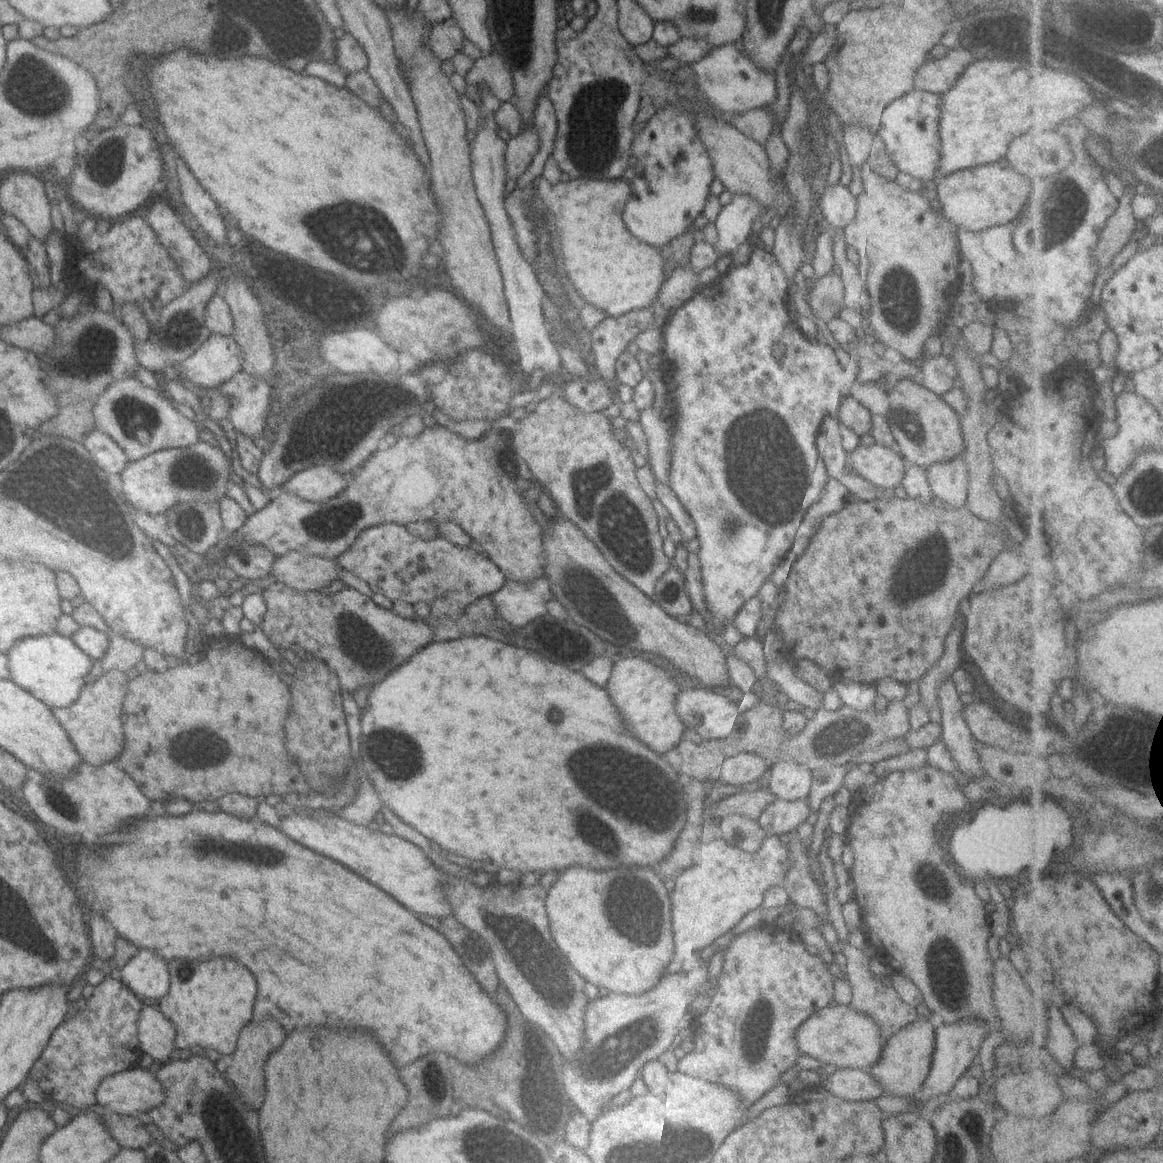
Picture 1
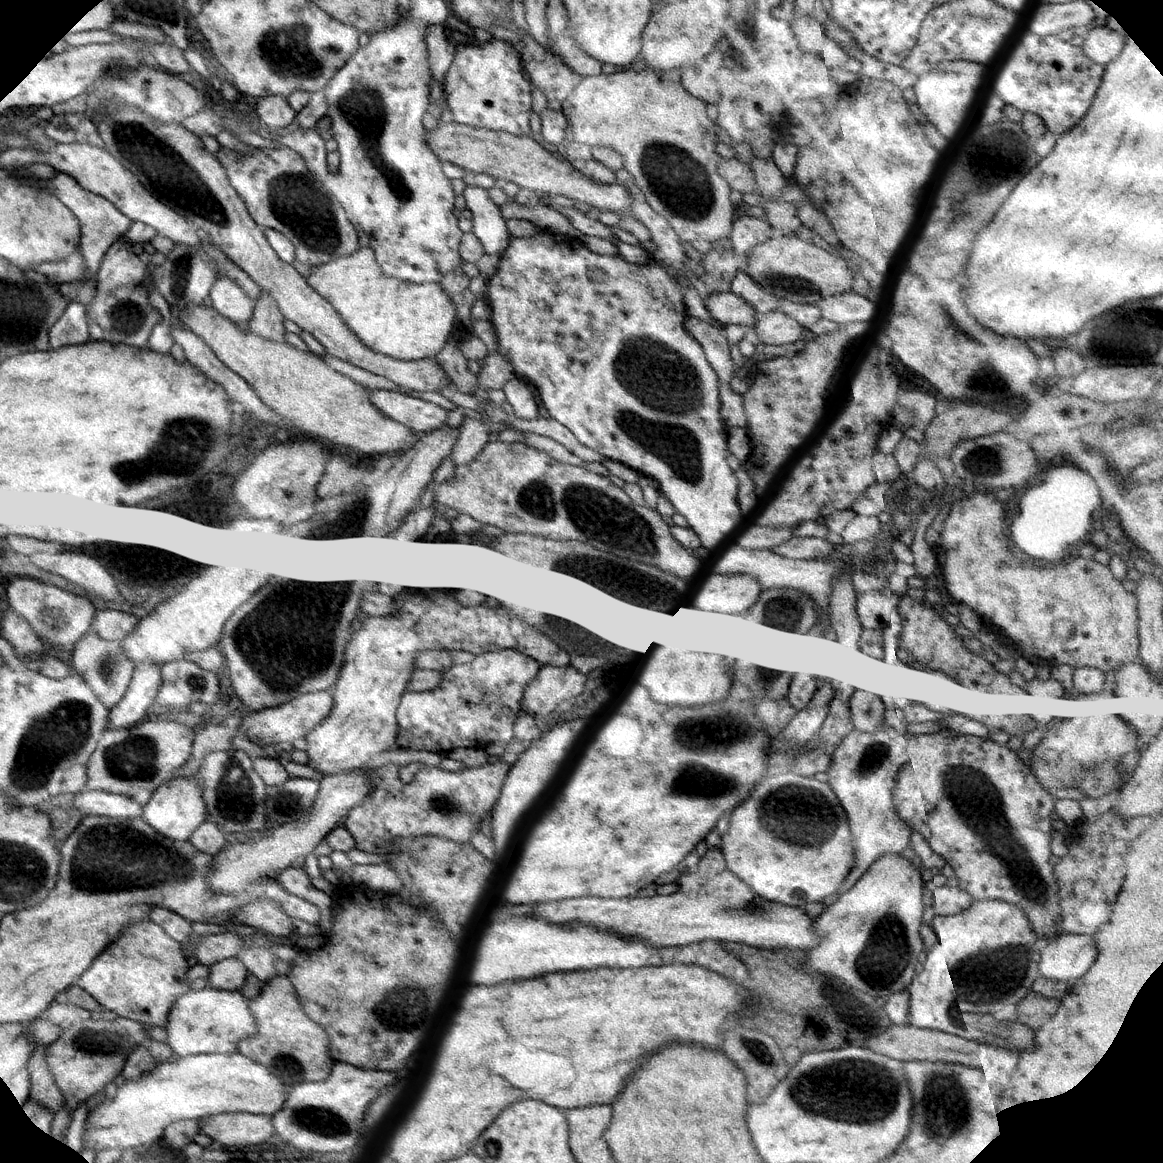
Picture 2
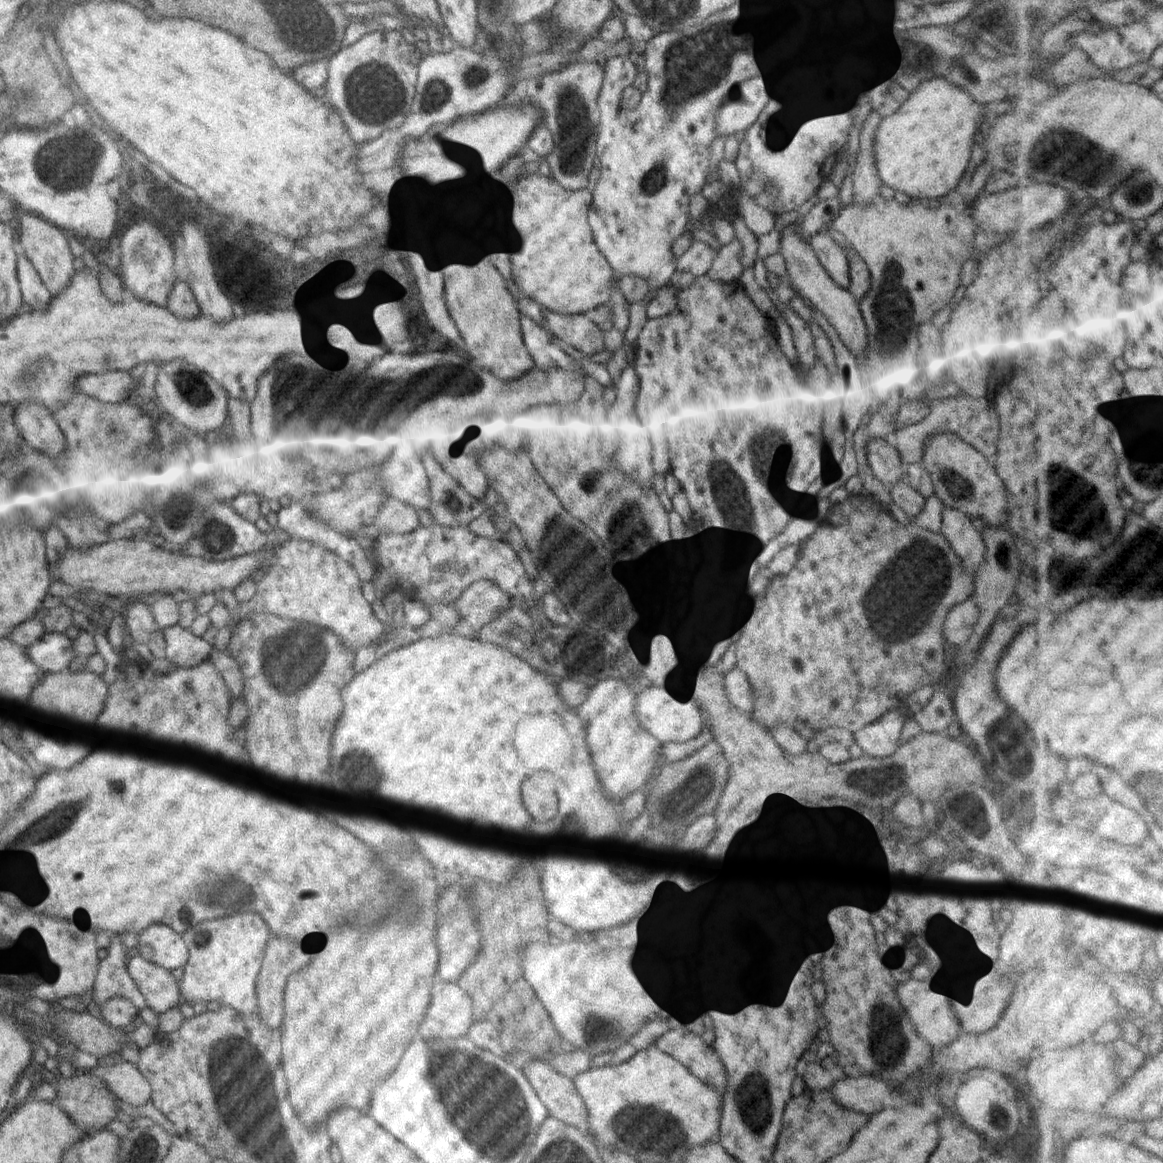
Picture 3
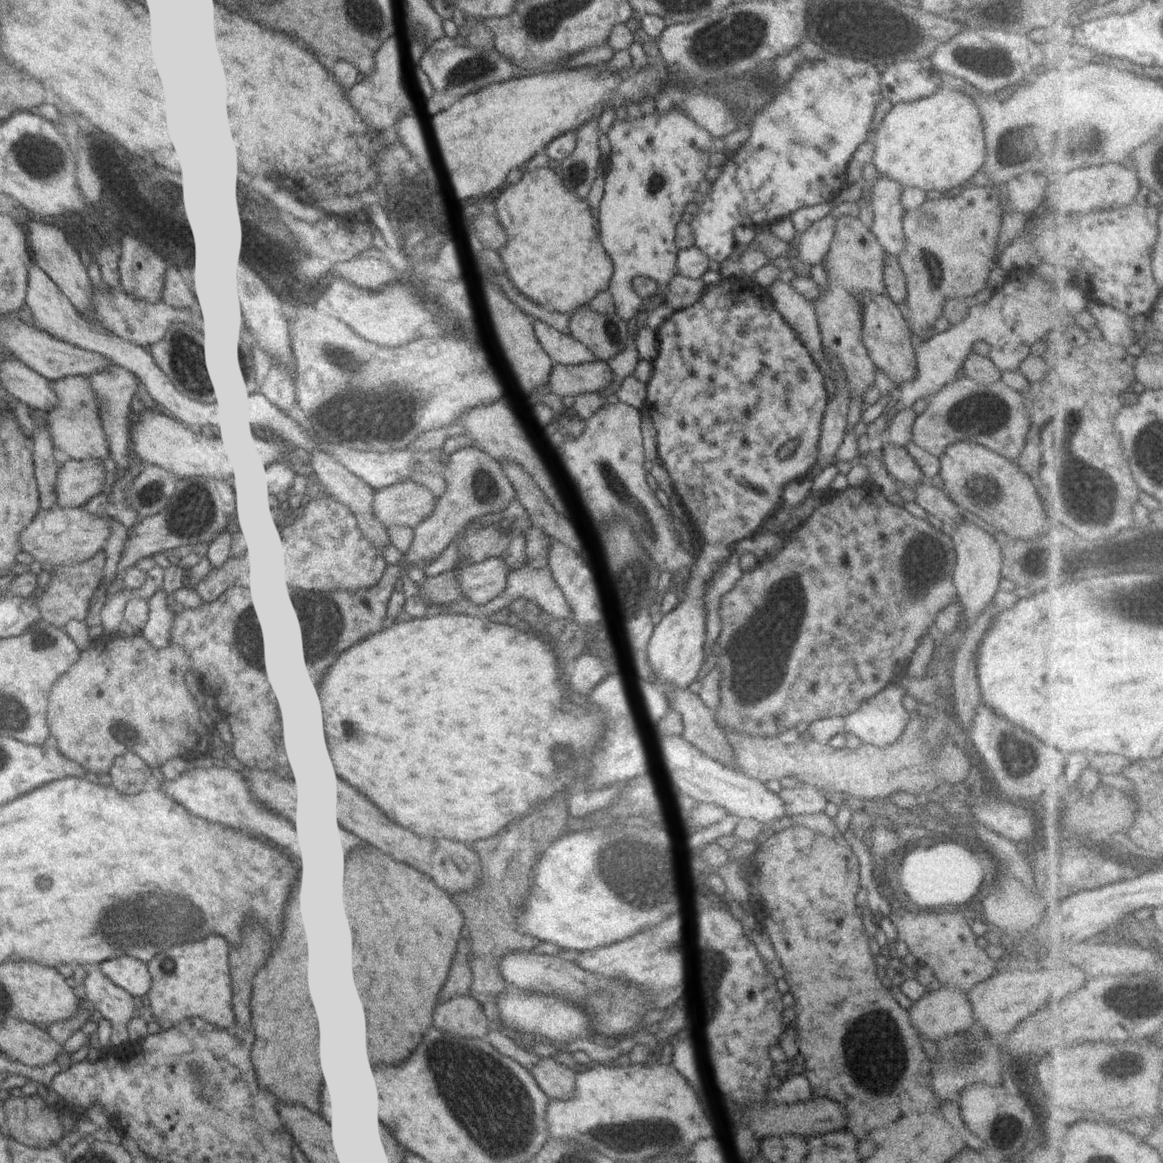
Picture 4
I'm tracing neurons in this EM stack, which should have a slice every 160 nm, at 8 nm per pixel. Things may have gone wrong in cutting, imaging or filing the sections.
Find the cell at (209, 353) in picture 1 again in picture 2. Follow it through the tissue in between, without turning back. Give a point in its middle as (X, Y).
(129, 711)

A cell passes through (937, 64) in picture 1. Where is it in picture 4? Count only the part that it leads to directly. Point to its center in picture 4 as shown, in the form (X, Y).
(886, 198)

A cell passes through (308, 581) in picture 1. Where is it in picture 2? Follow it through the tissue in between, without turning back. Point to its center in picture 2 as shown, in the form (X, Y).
(234, 869)

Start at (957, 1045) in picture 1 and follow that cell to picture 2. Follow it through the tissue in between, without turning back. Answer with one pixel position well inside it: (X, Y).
(1155, 650)

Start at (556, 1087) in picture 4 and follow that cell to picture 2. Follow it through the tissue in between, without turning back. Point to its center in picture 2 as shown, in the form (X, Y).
(905, 1043)

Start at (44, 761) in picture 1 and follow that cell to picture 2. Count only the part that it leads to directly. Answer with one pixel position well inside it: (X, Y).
(199, 1085)

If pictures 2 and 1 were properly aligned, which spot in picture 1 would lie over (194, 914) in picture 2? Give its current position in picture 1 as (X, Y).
(81, 570)

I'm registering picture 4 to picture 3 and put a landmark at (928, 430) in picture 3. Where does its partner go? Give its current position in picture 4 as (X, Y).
(938, 421)

